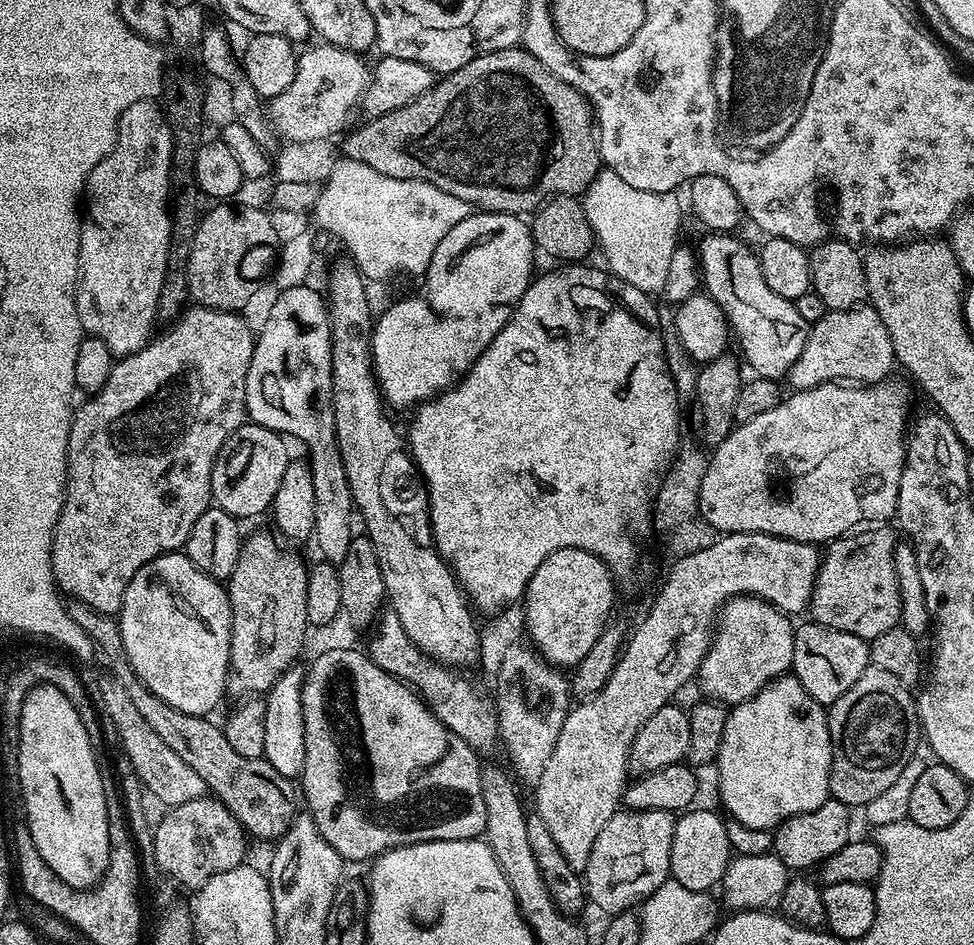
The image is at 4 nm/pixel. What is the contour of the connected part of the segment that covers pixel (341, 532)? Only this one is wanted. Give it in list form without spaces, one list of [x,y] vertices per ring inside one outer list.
[[[302,283],[283,289],[279,293],[280,297],[273,302],[260,332],[258,328],[256,345],[246,374],[246,416],[251,423],[260,424],[263,428],[279,432],[288,438],[293,436],[308,447],[306,463],[314,478],[314,526],[311,539],[316,540],[316,548],[324,555],[321,557],[327,563],[339,566],[342,558],[346,558],[346,550],[350,550],[354,535],[354,505],[346,478],[346,466],[342,466],[342,458],[336,445],[336,423],[332,405],[332,324],[328,320],[328,305],[321,293],[319,296],[314,289],[308,287],[307,283]]]

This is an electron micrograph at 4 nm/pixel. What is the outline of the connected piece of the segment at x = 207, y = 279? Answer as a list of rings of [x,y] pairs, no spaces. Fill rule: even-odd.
[[[220,202],[212,209],[205,211],[200,217],[200,225],[198,226],[198,234],[194,234],[194,246],[190,246],[190,258],[188,259],[188,294],[189,297],[201,308],[213,308],[219,312],[234,312],[239,313],[240,308],[244,308],[252,300],[252,295],[256,292],[256,287],[263,282],[264,279],[269,279],[270,273],[273,271],[274,265],[278,260],[278,240],[276,244],[276,228],[272,225],[272,220],[260,208],[251,208],[250,205],[244,204],[241,208],[235,208],[235,203]]]

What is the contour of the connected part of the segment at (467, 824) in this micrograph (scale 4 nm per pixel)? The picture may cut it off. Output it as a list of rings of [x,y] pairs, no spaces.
[[[328,648],[312,665],[307,665],[304,673],[304,685],[302,686],[302,714],[304,715],[304,725],[306,726],[306,766],[304,767],[304,775],[302,783],[304,783],[304,796],[302,792],[302,800],[308,803],[306,808],[307,815],[314,818],[314,822],[318,826],[318,832],[322,834],[322,838],[326,838],[326,842],[330,842],[330,846],[334,846],[334,850],[340,859],[345,862],[351,860],[368,860],[382,855],[383,852],[388,852],[391,848],[405,848],[411,844],[421,844],[422,842],[434,842],[435,840],[475,840],[483,837],[484,827],[486,826],[486,802],[482,802],[482,771],[481,757],[478,755],[475,748],[472,748],[462,738],[458,738],[458,734],[454,734],[436,717],[432,709],[428,707],[420,698],[420,693],[415,688],[409,686],[405,681],[398,676],[391,676],[386,670],[382,670],[382,666],[378,666],[368,655],[367,651],[356,648]]]

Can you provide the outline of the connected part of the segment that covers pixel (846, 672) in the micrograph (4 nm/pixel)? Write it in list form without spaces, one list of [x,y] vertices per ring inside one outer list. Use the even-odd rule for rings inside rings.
[[[815,622],[797,623],[794,628],[794,658],[791,675],[802,682],[806,694],[819,704],[831,706],[870,667],[869,641]]]

